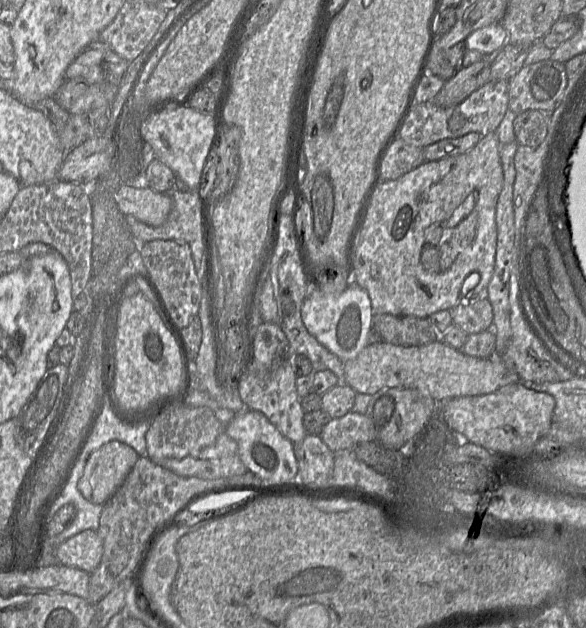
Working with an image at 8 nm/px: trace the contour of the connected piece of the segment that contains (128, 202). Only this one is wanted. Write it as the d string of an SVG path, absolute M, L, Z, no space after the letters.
M130 183L117 188L115 201L125 215L132 215L154 227L165 223L173 205L169 194L156 192L150 187L134 187Z

